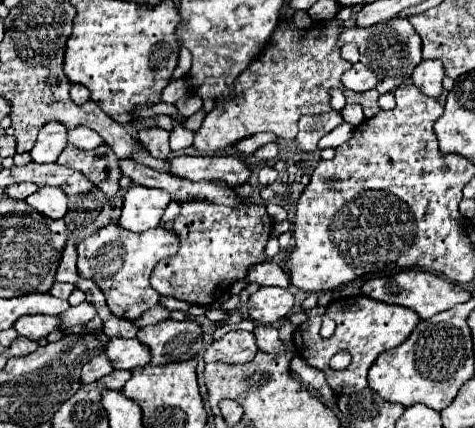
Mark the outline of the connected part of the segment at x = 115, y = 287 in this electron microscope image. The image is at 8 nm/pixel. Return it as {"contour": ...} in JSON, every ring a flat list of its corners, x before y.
{"contour":[[108,224,96,234,84,238,78,248,78,274,94,280,106,294,108,308,114,316,136,320,142,312,158,304,160,294,150,286,150,274,154,266,178,252,178,236,166,228,154,228,148,232,128,232,118,224]]}

